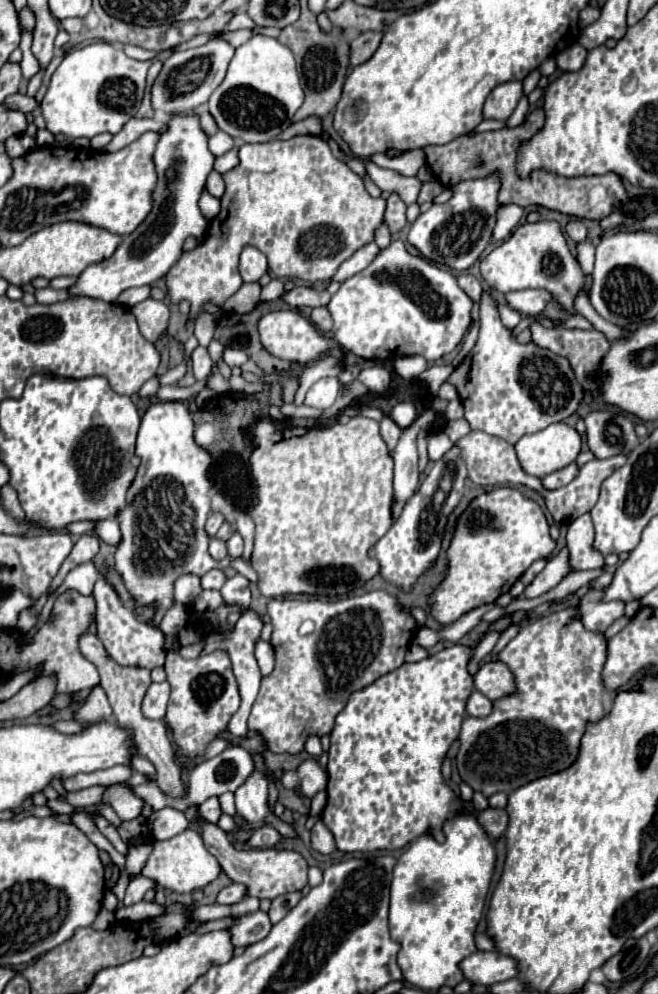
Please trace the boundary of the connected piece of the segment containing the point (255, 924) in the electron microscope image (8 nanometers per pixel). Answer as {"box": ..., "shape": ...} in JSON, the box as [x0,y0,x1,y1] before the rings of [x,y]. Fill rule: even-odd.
{"box":[230,911,272,947],"shape":[[[254,911],[242,917],[234,917],[234,923],[230,925],[230,937],[234,947],[248,947],[252,943],[258,943],[264,939],[272,929],[272,923],[264,911]]]}

